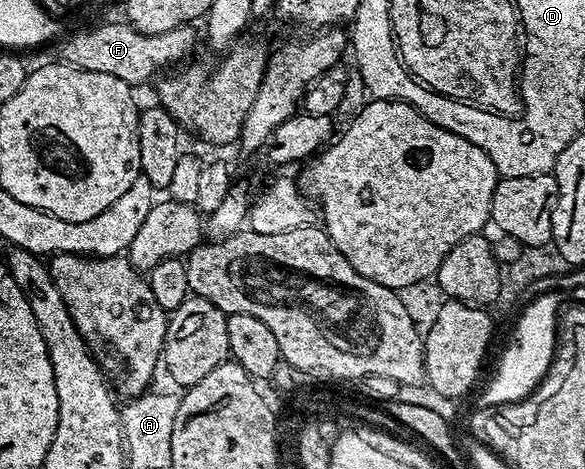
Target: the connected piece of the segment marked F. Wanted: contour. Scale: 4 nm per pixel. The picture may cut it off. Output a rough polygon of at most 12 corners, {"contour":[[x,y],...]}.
{"contour":[[99,23],[62,44],[61,59],[131,86],[194,48],[190,26],[151,36]]}

